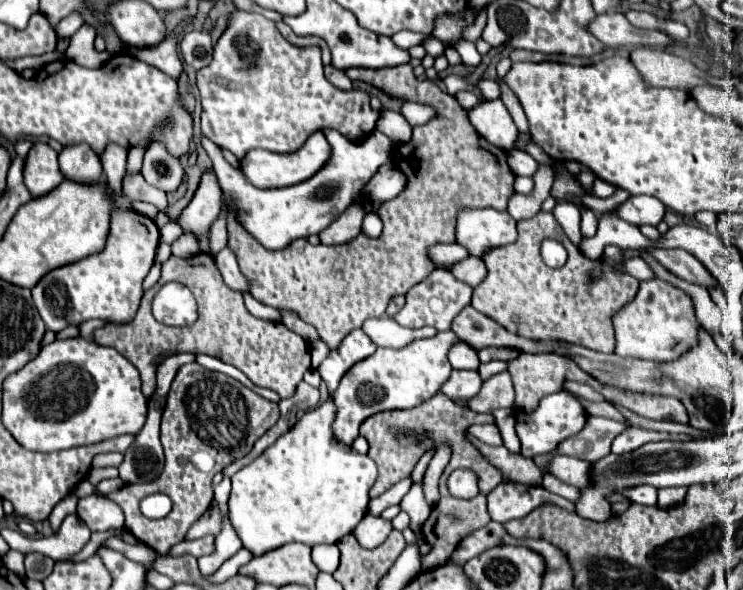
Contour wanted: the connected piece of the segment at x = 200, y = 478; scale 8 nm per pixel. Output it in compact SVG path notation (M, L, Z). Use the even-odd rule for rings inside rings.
M198 362L186 364L178 370L172 382L168 402L162 414L162 446L166 456L162 474L154 482L126 484L124 488L112 494L96 492L98 496L106 496L112 502L116 502L126 516L124 526L158 554L166 554L174 544L182 542L190 524L207 510L214 497L212 476L236 458L246 456L254 442L280 418L276 402L258 396L250 388L242 386L238 380L226 378L226 374L210 372L210 382L200 382L198 386L200 368L202 366ZM222 428L226 428L228 434L222 434ZM186 440L198 440L198 452L194 452L194 448L190 448ZM154 492L164 492L174 502L172 512L160 520L144 518L144 514L140 512L140 500Z

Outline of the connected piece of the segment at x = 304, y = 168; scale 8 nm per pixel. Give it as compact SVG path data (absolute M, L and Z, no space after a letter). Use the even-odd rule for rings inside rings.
M314 132L306 144L292 154L274 154L268 150L250 150L246 158L240 162L244 176L254 182L260 188L284 188L284 186L294 186L296 182L304 182L312 178L326 162L330 160L330 144L322 132Z

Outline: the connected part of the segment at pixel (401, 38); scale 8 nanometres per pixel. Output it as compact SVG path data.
M402 30L398 34L392 36L392 40L400 46L400 48L412 48L412 46L422 46L428 38L432 38L430 34L420 34L420 32L410 32L410 30Z

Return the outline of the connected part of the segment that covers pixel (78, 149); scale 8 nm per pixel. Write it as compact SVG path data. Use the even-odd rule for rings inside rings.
M70 144L60 152L60 168L66 178L78 182L98 182L102 162L88 144Z

